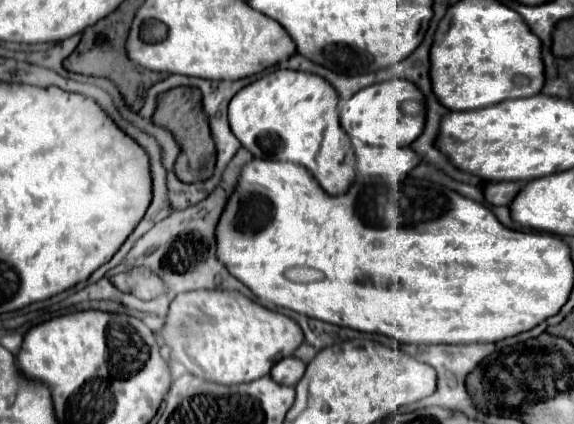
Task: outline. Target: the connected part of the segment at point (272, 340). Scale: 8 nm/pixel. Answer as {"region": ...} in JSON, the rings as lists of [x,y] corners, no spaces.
{"region":[[[188,291],[180,293],[172,303],[170,311],[166,317],[166,323],[160,331],[160,337],[164,343],[170,347],[170,357],[172,361],[182,363],[188,373],[210,381],[210,383],[220,383],[220,385],[240,385],[240,383],[250,383],[254,379],[260,379],[270,373],[272,365],[282,359],[290,357],[302,343],[304,333],[302,329],[286,315],[274,313],[242,293],[236,291]]]}

